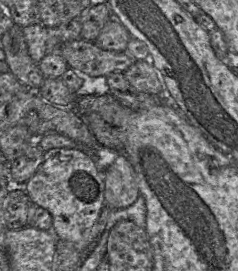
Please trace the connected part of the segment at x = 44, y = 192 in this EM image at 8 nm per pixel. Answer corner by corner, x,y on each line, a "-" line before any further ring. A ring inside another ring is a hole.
54,148
45,151
43,162
35,175
24,185
30,199
36,206
43,207
53,217
53,232
58,240
71,242
82,254
89,254
95,248
92,243
92,227
105,207
105,174
99,170
94,158
81,148

